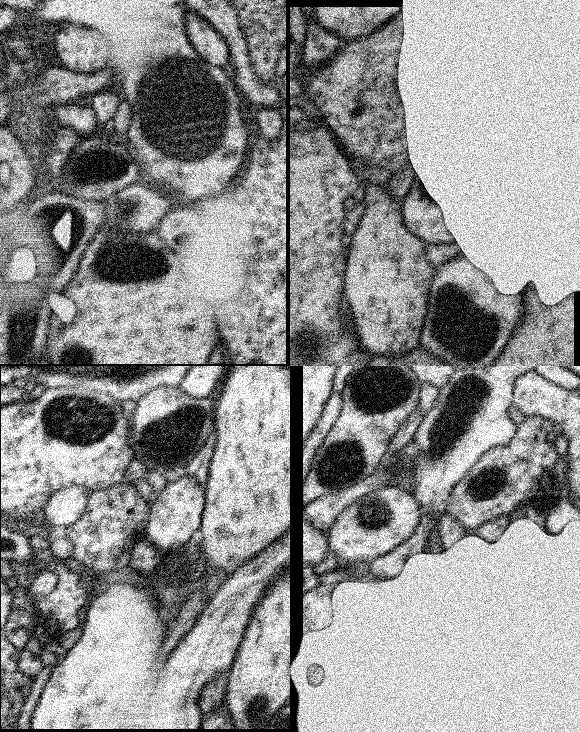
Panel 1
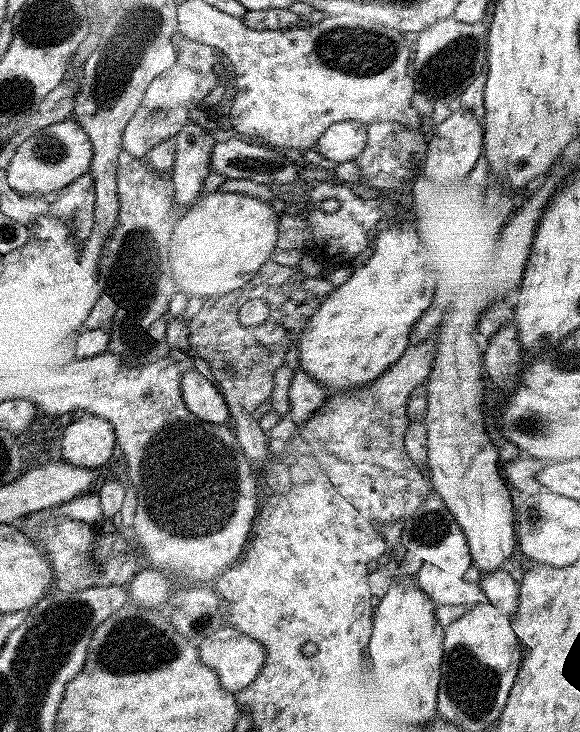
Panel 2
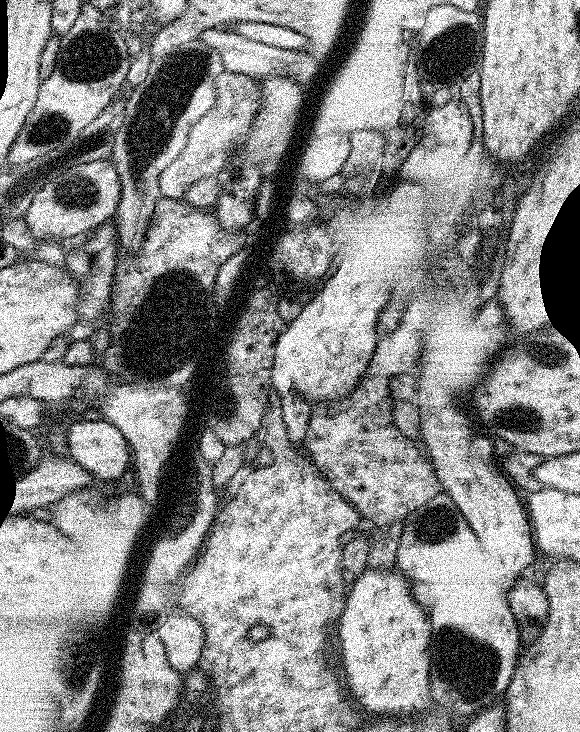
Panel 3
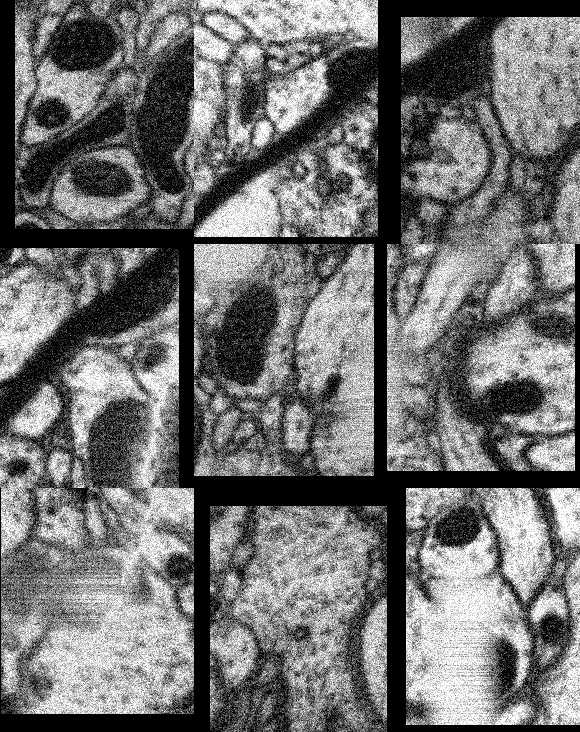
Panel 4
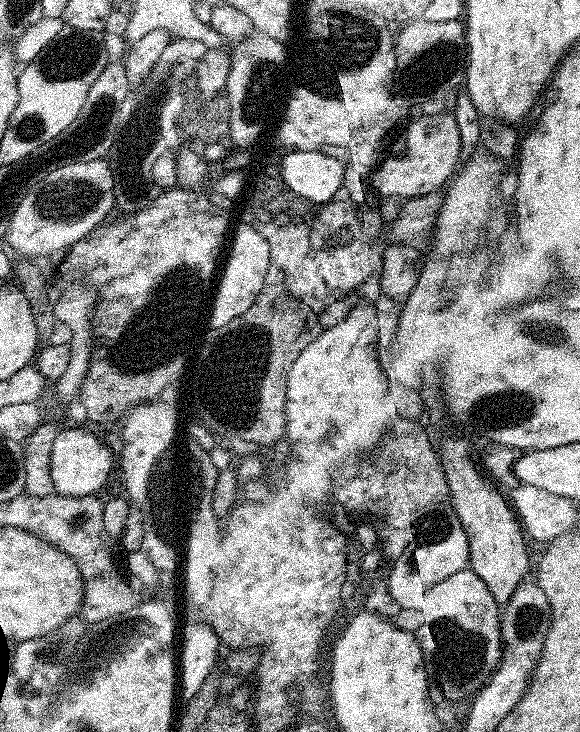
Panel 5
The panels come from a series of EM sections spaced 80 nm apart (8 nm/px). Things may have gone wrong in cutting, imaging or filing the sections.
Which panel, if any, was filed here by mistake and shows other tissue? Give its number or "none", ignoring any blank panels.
none

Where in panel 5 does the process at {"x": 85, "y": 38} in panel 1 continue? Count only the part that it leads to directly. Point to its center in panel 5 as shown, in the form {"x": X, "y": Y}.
{"x": 80, "y": 465}

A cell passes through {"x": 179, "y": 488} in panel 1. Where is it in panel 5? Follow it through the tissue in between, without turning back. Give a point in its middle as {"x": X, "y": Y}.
{"x": 434, "y": 143}

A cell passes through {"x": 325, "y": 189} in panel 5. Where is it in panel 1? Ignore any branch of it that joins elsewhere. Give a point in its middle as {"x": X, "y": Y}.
{"x": 68, "y": 505}

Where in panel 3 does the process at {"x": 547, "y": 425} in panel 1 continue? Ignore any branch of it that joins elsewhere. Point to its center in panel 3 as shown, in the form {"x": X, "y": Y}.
{"x": 207, "y": 153}

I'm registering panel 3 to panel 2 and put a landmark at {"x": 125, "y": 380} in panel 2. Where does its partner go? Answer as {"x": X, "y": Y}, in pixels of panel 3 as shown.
{"x": 137, "y": 394}

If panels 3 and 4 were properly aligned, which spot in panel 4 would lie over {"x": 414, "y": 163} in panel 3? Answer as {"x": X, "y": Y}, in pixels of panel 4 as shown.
{"x": 431, "y": 175}

